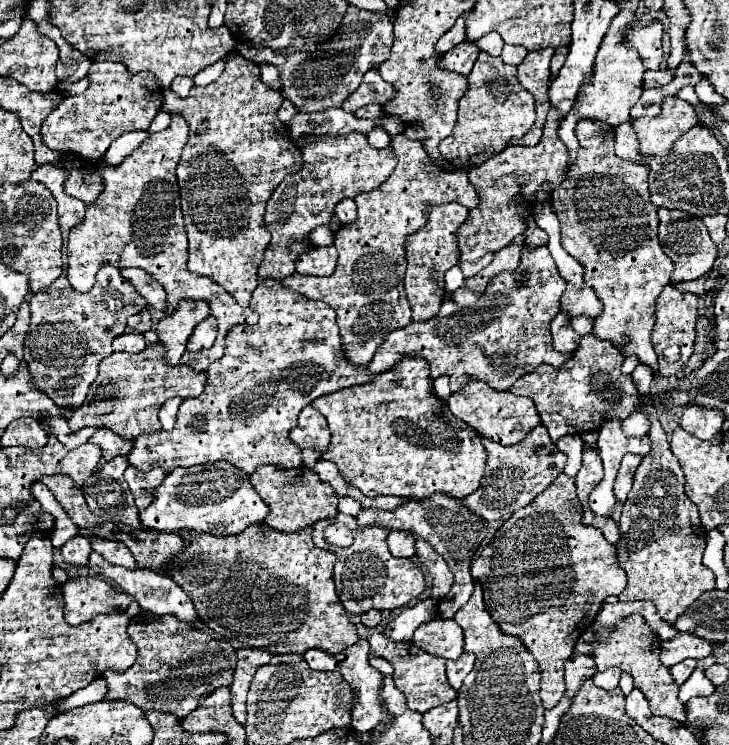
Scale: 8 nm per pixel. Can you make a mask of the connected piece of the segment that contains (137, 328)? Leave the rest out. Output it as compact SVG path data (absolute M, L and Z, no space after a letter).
M142 309L140 313L128 317L128 327L134 331L134 333L144 333L152 327L152 319L150 319L150 313L148 309Z

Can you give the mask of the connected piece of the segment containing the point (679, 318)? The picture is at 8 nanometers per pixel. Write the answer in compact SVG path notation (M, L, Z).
M666 285L660 297L656 299L656 325L652 331L652 343L654 343L654 351L658 353L662 377L674 377L688 363L694 351L696 319L698 319L698 295L684 293L674 285Z

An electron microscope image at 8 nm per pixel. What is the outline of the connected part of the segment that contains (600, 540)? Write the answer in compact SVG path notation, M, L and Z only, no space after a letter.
M560 473L552 485L534 497L524 509L516 511L494 533L494 539L484 547L480 557L472 563L470 571L482 583L484 603L490 617L502 633L516 635L540 665L540 699L546 709L554 707L564 695L564 663L574 653L580 635L592 625L608 595L620 595L626 587L626 573L620 569L616 549L600 535L600 529L582 523L582 503L576 495L574 479Z

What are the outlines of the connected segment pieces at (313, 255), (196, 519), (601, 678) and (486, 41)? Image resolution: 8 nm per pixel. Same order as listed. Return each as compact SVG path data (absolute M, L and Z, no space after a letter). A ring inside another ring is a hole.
M334 245L310 247L296 259L296 271L304 275L332 275L338 251Z
M216 461L172 469L162 485L156 487L156 497L150 507L140 513L140 521L144 527L160 531L194 529L214 535L236 535L252 523L262 523L268 513L270 509L252 487L248 475L230 463Z
M612 667L612 669L606 669L602 673L596 673L594 675L594 683L598 687L602 687L602 689L614 689L614 687L618 687L620 675L622 675L622 671L616 669L616 667Z
M488 33L488 35L484 35L482 39L478 39L480 51L486 51L486 53L492 55L492 57L498 57L498 55L500 55L502 45L504 45L504 41L500 39L498 33Z

